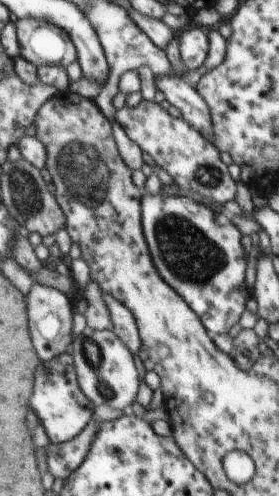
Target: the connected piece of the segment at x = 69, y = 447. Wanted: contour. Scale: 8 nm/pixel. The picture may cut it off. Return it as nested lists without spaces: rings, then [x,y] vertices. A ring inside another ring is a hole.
[[[93,419],[72,440],[49,445],[47,447],[47,461],[49,471],[55,479],[69,477],[83,463],[89,453],[96,434],[102,428],[102,423]]]

